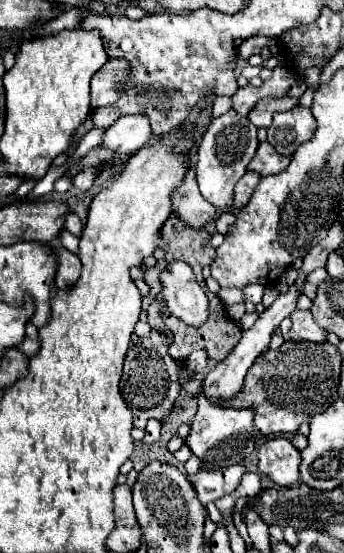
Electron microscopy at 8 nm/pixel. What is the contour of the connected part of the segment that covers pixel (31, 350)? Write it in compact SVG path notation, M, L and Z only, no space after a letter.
M32 323L26 325L26 337L24 337L24 341L22 341L20 345L16 345L16 349L20 349L22 353L26 353L26 357L32 357L32 355L40 349L38 329L36 329Z

